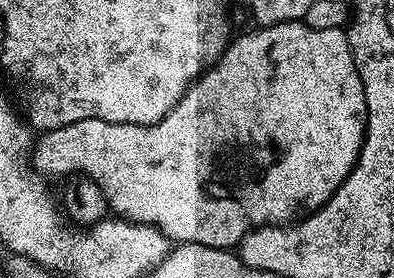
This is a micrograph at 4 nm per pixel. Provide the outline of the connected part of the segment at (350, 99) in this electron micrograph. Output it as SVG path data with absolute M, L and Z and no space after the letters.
M286 21L285 23L277 23L276 25L265 25L262 27L252 28L252 33L243 33L234 38L228 44L227 50L222 53L219 60L207 69L203 74L195 80L194 83L185 91L185 95L171 111L169 115L165 115L157 123L152 125L130 125L129 123L109 123L101 119L81 119L72 125L64 125L62 129L49 129L42 134L43 137L34 142L31 151L31 163L36 173L44 178L59 177L58 179L66 179L72 175L79 175L93 179L93 183L97 183L97 187L101 187L101 191L107 200L108 210L112 214L118 215L124 221L136 221L142 225L153 225L156 229L160 229L165 236L172 242L182 243L184 245L204 245L205 247L213 247L214 249L230 250L232 247L238 246L243 240L246 233L250 233L253 229L261 229L265 225L285 225L294 223L307 216L308 213L315 213L327 202L331 196L337 191L337 187L341 187L341 183L349 175L349 171L353 171L353 167L359 158L359 152L363 146L363 136L367 130L367 108L365 107L365 87L361 83L361 75L355 66L355 56L351 54L351 43L348 34L343 29L334 29L333 31L317 31L313 27L303 24L302 21Z

